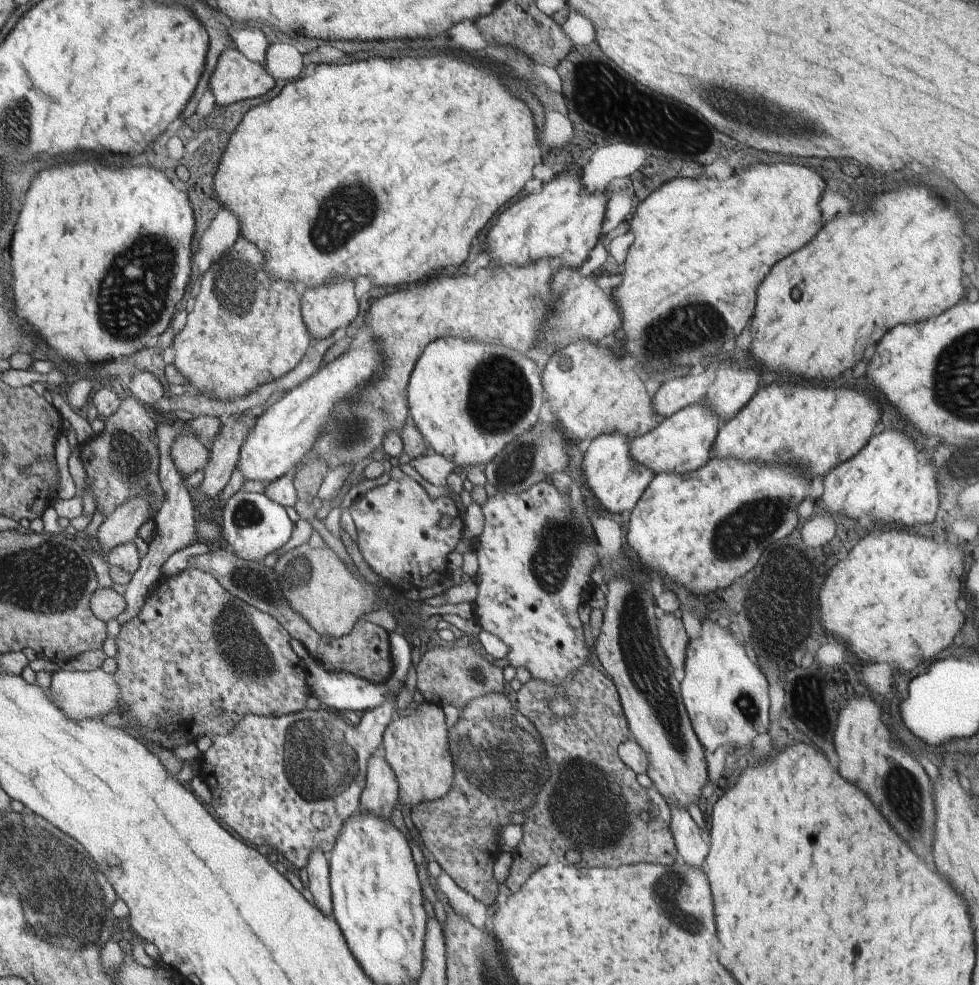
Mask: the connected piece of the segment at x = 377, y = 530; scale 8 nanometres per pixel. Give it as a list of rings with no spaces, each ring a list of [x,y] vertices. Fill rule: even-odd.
[[[395,464],[388,483],[370,490],[364,499],[352,503],[348,510],[356,525],[358,539],[355,541],[366,564],[393,587],[398,586],[397,581],[402,579],[411,584],[412,588],[430,591],[436,582],[442,583],[448,577],[447,556],[458,546],[464,530],[461,512],[450,497],[442,496],[432,500],[415,479]]]

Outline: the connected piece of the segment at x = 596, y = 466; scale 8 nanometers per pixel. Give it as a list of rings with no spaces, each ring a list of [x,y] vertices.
[[[611,433],[600,435],[591,444],[584,446],[584,458],[580,468],[583,473],[582,483],[592,491],[601,507],[612,514],[631,511],[655,477],[649,468],[630,458],[629,443],[624,435]]]

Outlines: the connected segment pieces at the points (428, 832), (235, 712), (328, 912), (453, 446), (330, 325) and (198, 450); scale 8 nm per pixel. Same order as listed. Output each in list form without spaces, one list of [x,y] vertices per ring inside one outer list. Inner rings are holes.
[[[488,693],[485,697],[471,700],[467,703],[467,706],[461,710],[458,722],[455,726],[449,729],[451,757],[453,758],[453,765],[455,766],[454,782],[450,792],[447,792],[446,796],[442,796],[441,799],[424,801],[411,811],[411,820],[419,834],[423,837],[423,842],[430,851],[430,856],[435,856],[435,859],[438,861],[438,864],[440,864],[442,870],[446,871],[446,874],[451,876],[461,889],[465,889],[466,892],[469,892],[487,907],[493,904],[495,900],[501,900],[498,895],[498,882],[493,877],[495,860],[502,852],[500,845],[497,844],[499,828],[511,823],[508,817],[512,812],[520,812],[520,810],[523,811],[524,808],[532,806],[532,802],[534,802],[534,796],[532,796],[532,794],[538,794],[538,792],[536,792],[536,790],[538,790],[538,784],[542,784],[542,782],[544,782],[544,784],[550,782],[550,780],[546,780],[544,744],[537,729],[538,727],[534,722],[528,720],[528,718],[526,718],[518,709],[514,709],[514,706],[511,705],[505,693]]]
[[[190,566],[186,567],[186,570],[183,570],[179,575],[173,577],[166,577],[161,579],[160,582],[154,587],[154,595],[148,594],[144,604],[142,605],[141,611],[138,613],[138,616],[135,619],[129,620],[126,624],[121,626],[120,632],[115,638],[115,643],[117,644],[117,653],[115,657],[117,658],[117,671],[115,672],[117,684],[121,689],[121,694],[119,698],[119,707],[127,708],[125,711],[126,714],[132,721],[137,723],[137,727],[128,727],[126,732],[130,733],[130,736],[137,738],[139,741],[144,743],[147,748],[152,752],[153,747],[158,747],[160,749],[166,749],[167,751],[174,752],[180,745],[187,745],[187,744],[198,744],[198,740],[202,740],[202,736],[210,736],[213,737],[214,735],[228,735],[230,731],[233,730],[234,727],[237,726],[241,720],[249,714],[258,715],[261,717],[279,717],[285,714],[295,713],[304,709],[306,704],[306,700],[308,697],[312,696],[311,688],[307,683],[307,664],[294,652],[294,649],[291,647],[291,634],[278,622],[273,616],[254,608],[252,605],[248,604],[246,601],[243,601],[241,598],[230,594],[225,587],[220,583],[220,581],[215,577],[212,573],[205,573],[200,569],[195,569]],[[166,642],[168,642],[168,648],[174,648],[176,652],[180,652],[180,648],[184,650],[186,648],[186,656],[178,656],[178,658],[174,658],[174,656],[168,656],[166,658]]]
[[[322,851],[311,853],[304,870],[309,878],[306,886],[308,886],[308,890],[310,890],[314,897],[315,907],[320,909],[326,916],[332,916],[333,902],[328,855]]]
[[[454,337],[438,339],[426,345],[424,352],[416,361],[414,370],[410,375],[409,383],[406,387],[409,414],[414,419],[416,428],[418,428],[420,434],[424,437],[426,444],[430,446],[430,450],[451,460],[456,464],[456,467],[460,466],[462,472],[466,473],[463,467],[478,463],[489,463],[498,453],[502,452],[502,449],[507,444],[510,444],[510,442],[516,440],[519,436],[522,436],[522,433],[530,431],[538,422],[540,422],[538,416],[540,416],[540,408],[542,408],[542,404],[544,404],[545,397],[541,374],[542,370],[537,367],[533,360],[514,349],[502,345],[479,343],[478,341],[465,341],[464,339],[457,339]]]
[[[331,281],[323,287],[306,289],[301,311],[312,340],[339,337],[339,330],[345,331],[360,312],[354,281]]]
[[[194,435],[177,437],[171,446],[171,455],[176,468],[184,477],[202,470],[210,461],[210,451]]]

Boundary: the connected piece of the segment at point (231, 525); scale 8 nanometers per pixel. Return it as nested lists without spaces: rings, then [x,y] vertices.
[[[240,490],[228,499],[220,515],[219,525],[225,548],[247,561],[262,561],[271,552],[282,548],[292,535],[293,523],[286,509],[264,493]]]

